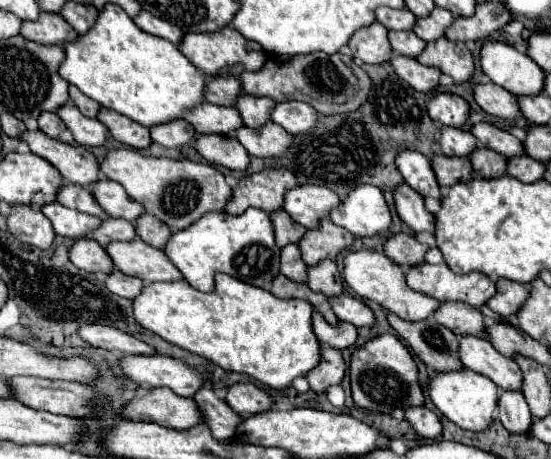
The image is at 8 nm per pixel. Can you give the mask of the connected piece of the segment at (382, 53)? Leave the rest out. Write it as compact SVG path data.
M374 22L368 26L368 30L360 30L360 34L354 34L352 42L348 42L352 56L360 60L362 64L384 64L390 62L394 50L388 40L388 30Z

